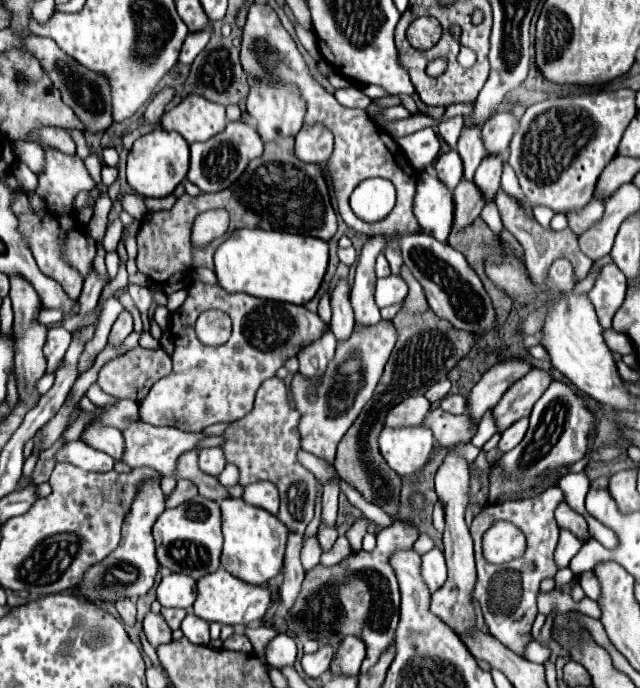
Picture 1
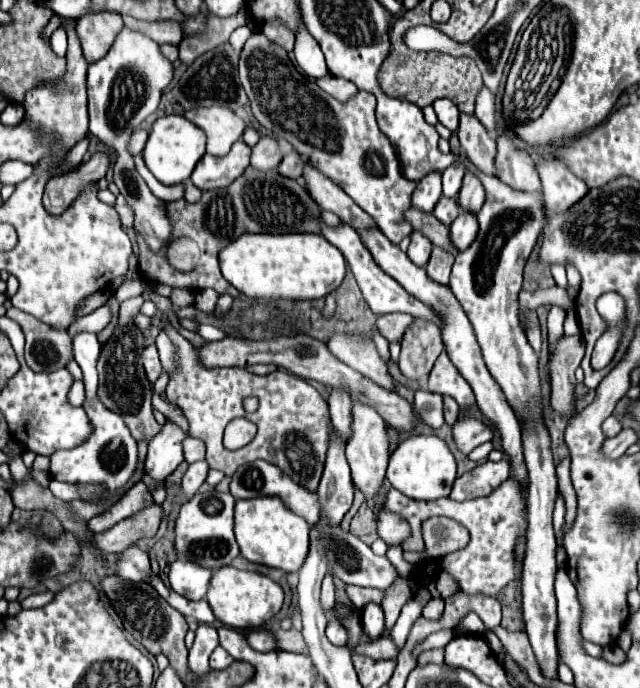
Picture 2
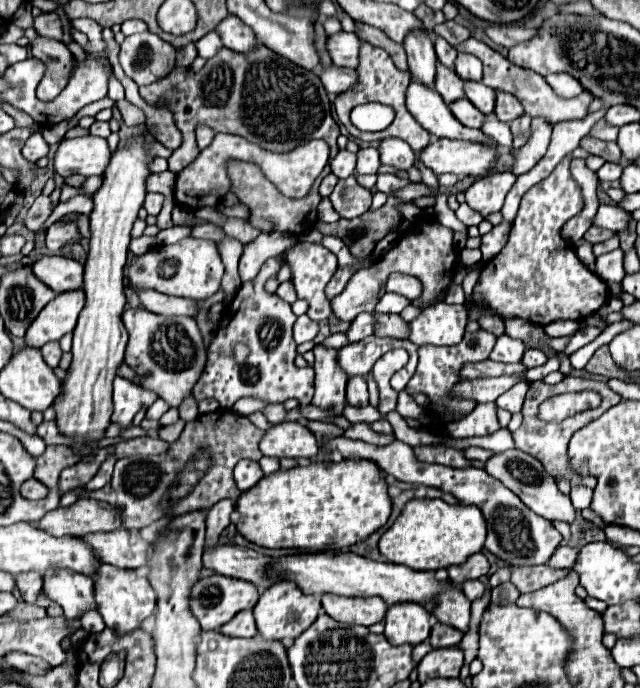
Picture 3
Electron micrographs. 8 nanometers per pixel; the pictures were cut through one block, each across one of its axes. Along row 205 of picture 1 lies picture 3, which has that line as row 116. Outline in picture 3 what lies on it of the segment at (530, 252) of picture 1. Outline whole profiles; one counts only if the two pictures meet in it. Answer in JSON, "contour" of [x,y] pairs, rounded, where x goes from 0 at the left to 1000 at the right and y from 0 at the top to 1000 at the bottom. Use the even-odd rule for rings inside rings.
{"contour":[[[775,134],[775,157],[772,157],[772,166],[784,177],[800,177],[803,172],[809,172],[809,169],[819,166],[819,157],[806,145],[806,140],[800,140],[794,134]]]}

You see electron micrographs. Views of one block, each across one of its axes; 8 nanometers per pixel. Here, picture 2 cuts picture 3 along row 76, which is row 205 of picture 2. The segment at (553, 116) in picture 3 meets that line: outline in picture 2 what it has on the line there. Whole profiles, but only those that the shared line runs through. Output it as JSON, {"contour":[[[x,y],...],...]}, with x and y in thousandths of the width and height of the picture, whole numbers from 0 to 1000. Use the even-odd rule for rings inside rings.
{"contour":[[[734,235],[731,247],[744,250],[756,267],[759,299],[756,314],[747,314],[750,337],[738,358],[713,372],[700,416],[741,474],[756,526],[788,567],[800,596],[819,610],[841,613],[847,610],[841,517],[825,500],[819,477],[813,474],[809,424],[816,419],[819,384],[847,343],[856,317],[850,314],[850,299],[841,282],[803,276],[772,256],[756,256],[750,247],[738,244]]]}

